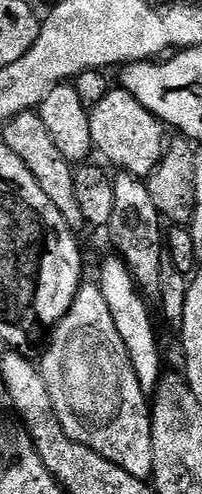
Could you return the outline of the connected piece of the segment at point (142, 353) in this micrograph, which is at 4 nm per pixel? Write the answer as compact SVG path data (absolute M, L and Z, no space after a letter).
M111 257L102 263L102 279L97 280L99 289L104 293L104 302L108 305L108 313L112 313L112 322L120 333L120 341L124 341L124 349L128 349L128 357L132 357L132 369L136 369L136 381L140 381L140 389L153 393L162 380L162 351L158 348L158 331L154 328L154 319L150 316L147 296L139 291L132 273L124 260Z

